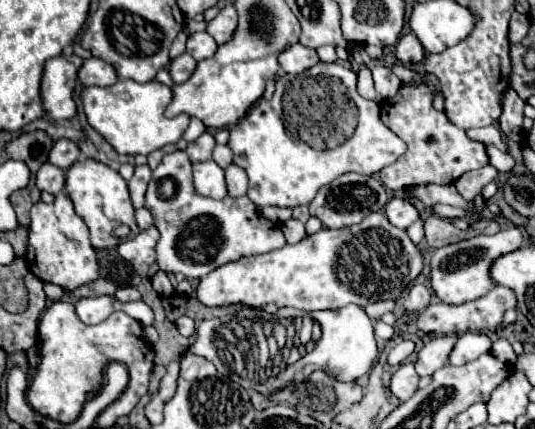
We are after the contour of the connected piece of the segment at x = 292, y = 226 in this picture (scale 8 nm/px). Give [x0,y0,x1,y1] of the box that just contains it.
[282,219,306,243]

